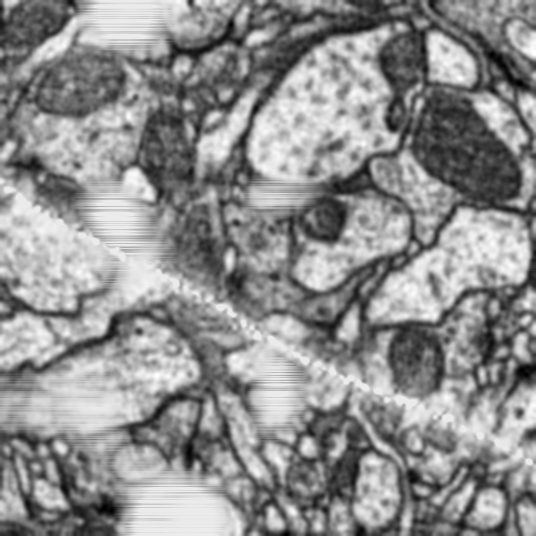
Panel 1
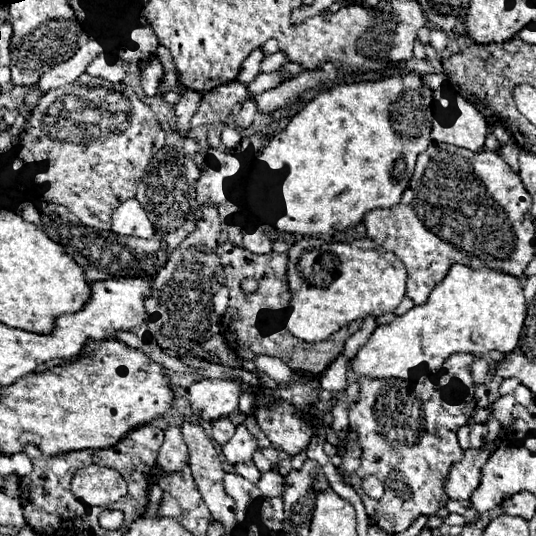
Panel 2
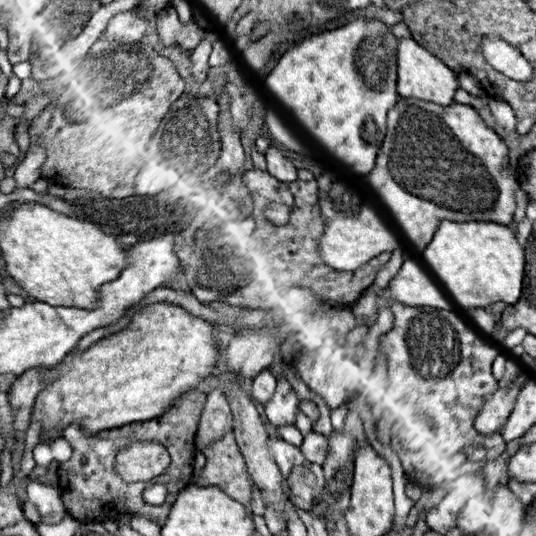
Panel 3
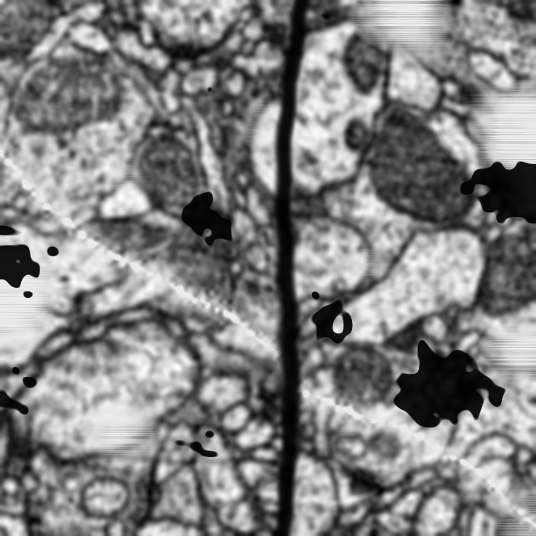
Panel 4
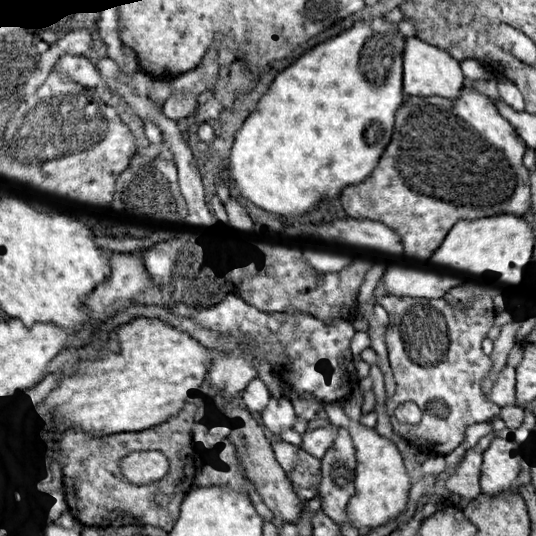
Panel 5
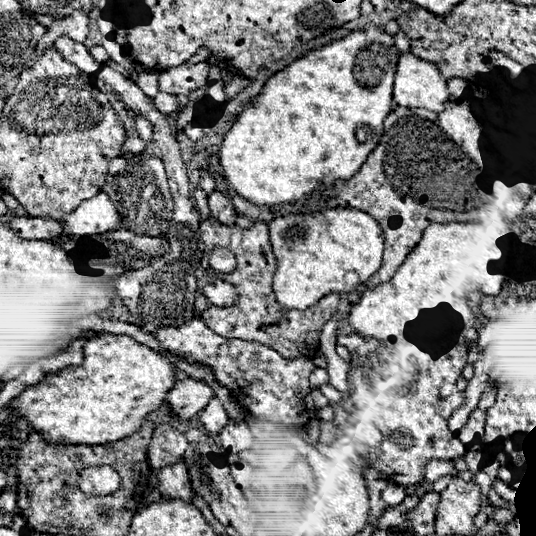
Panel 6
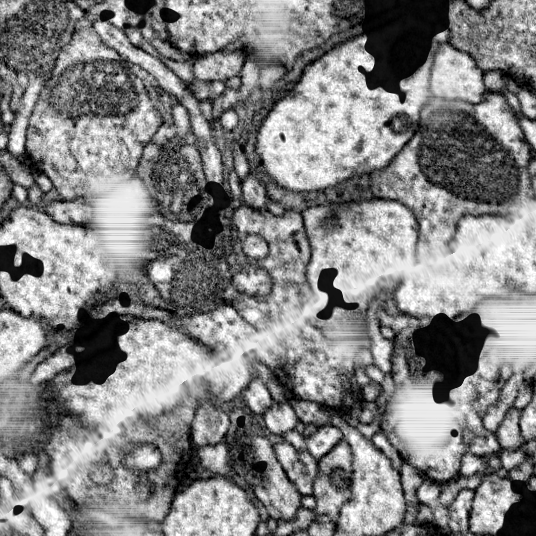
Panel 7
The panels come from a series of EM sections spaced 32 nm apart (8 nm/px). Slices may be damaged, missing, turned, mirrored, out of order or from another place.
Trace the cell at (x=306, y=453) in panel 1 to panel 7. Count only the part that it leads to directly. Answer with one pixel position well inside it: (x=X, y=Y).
(x=329, y=436)

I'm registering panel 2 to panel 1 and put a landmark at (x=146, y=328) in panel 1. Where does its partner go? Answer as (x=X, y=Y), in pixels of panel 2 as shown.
(x=115, y=351)

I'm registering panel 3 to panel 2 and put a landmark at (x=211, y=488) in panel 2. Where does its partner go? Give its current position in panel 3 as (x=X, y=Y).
(x=254, y=453)

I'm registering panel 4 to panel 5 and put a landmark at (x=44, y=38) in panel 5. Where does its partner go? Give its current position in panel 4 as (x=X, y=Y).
(x=60, y=3)

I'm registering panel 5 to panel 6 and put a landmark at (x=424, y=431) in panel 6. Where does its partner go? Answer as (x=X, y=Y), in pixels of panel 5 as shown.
(x=457, y=397)

